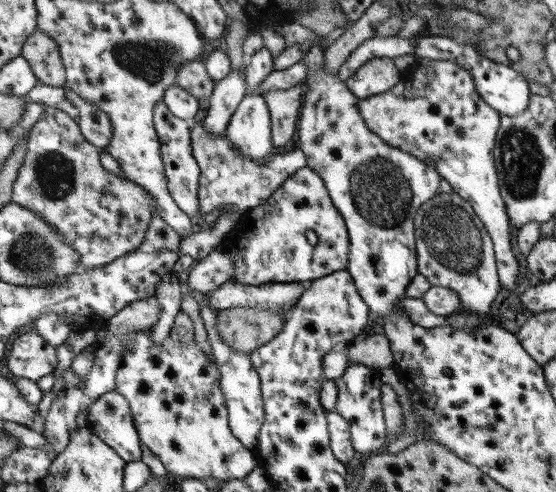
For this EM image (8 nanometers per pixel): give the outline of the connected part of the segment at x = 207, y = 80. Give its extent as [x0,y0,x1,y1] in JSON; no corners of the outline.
[178,58,216,99]

